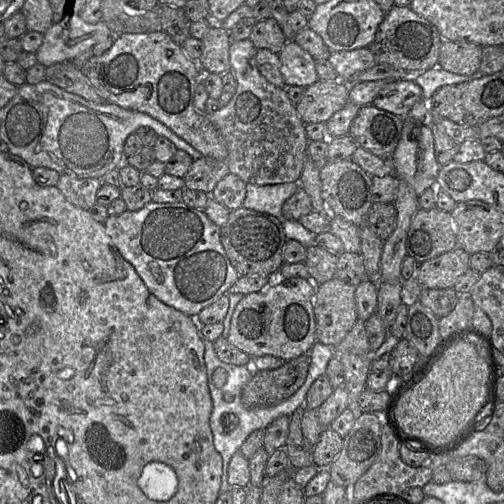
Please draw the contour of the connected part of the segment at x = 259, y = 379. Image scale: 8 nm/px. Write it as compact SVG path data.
M309 353L286 361L274 370L256 370L243 386L241 402L248 409L274 406L291 397L305 382Z

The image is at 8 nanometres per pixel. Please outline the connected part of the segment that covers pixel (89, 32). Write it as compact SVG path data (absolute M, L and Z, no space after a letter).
M65 13L43 34L43 42L35 54L40 64L49 67L72 61L111 36L113 33L105 22L88 23L80 13Z

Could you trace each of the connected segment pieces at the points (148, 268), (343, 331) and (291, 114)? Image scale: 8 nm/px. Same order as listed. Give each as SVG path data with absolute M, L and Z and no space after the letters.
M151 201L137 211L127 210L120 215L109 216L104 226L121 255L135 268L148 290L166 305L189 317L196 317L222 295L229 294L230 287L240 276L222 245L220 227L208 218L204 210L190 207L182 201Z
M338 278L316 285L313 298L316 341L336 347L358 321L356 286Z
M250 39L232 42L230 64L231 70L237 78L237 90L226 106L217 112L207 114L207 117L219 130L225 141L228 151L226 163L230 173L238 176L245 183L254 185L299 182L310 142L306 133L306 124L288 97L286 88L273 85L261 74L256 63L257 50Z

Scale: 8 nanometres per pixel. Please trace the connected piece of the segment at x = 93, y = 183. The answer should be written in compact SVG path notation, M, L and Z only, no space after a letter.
M61 174L59 182L56 185L69 202L87 211L97 204L97 192L101 186L102 179L78 178L72 174Z

